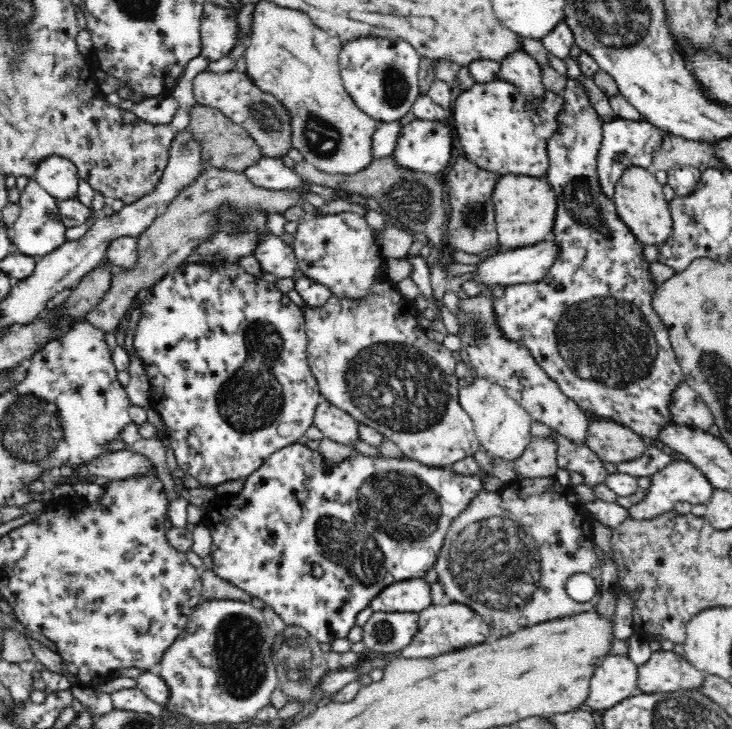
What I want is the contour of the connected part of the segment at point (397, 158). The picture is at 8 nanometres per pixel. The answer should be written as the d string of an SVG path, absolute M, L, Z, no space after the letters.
M414 119L400 129L396 148L391 154L393 161L410 171L440 176L452 158L452 132L448 122Z

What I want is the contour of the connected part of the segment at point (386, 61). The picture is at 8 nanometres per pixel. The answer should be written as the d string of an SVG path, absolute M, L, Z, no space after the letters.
M365 36L345 42L340 50L340 75L354 103L374 120L398 121L422 94L418 88L420 54L405 40Z

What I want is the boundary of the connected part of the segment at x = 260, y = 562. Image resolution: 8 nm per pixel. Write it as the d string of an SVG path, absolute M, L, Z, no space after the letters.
M296 442L285 447L274 452L258 470L251 472L250 476L244 479L238 494L218 497L204 504L207 508L206 514L199 524L206 527L212 535L211 569L228 583L263 600L287 625L304 628L312 637L312 641L317 643L331 644L337 638L347 638L348 632L356 625L358 613L369 606L370 601L387 586L410 578L424 578L426 572L436 564L446 532L454 518L484 489L480 473L466 476L452 471L450 467L432 467L405 456L373 458L356 452L353 457L340 463L326 463L318 451L310 450L305 444Z

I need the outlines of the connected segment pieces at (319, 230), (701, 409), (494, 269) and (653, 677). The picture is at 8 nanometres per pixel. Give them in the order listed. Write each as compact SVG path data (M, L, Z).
M354 212L342 214L307 216L299 221L295 235L293 250L297 260L297 267L304 276L320 282L330 288L330 294L336 297L361 299L371 293L371 286L378 281L388 280L383 272L382 253L374 241L374 231L370 229L365 218Z
M684 381L671 392L669 406L672 422L708 431L715 418L700 395Z
M548 239L547 241L538 242L533 246L526 246L525 248L518 248L515 250L501 250L493 256L484 259L477 265L477 275L473 280L484 284L488 288L492 288L495 284L502 286L512 286L518 284L532 284L532 282L540 282L550 266L556 262L556 258L560 255L560 248Z
M660 648L658 652L652 652L650 660L638 666L638 691L640 693L678 692L684 690L701 690L702 682L706 678L705 673L697 670L684 657L672 652L666 652Z

